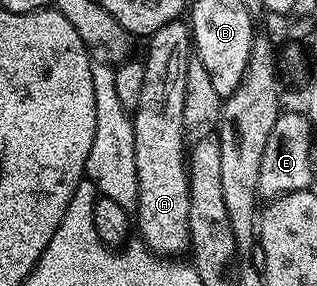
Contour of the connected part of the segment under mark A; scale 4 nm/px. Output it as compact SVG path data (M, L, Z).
M183 19L162 26L162 30L147 37L148 56L143 57L146 79L142 81L142 99L132 116L134 166L138 174L134 224L139 239L151 252L169 258L179 257L190 248L190 186L182 102L186 98L186 66L191 42L192 33Z

